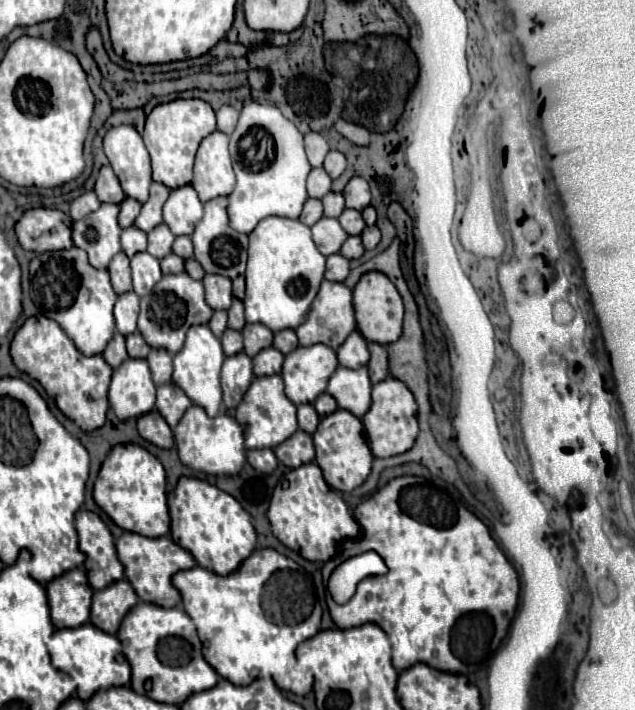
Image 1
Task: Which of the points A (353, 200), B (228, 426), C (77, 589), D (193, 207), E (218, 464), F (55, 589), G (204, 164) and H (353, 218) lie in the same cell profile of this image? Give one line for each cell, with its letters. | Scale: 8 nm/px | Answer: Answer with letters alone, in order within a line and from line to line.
A
B E
C F
D
G
H

